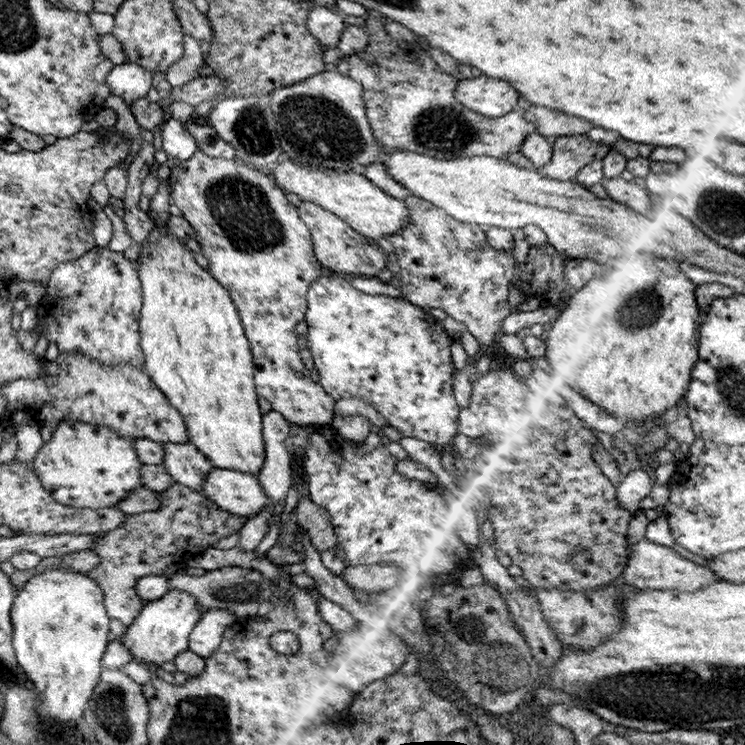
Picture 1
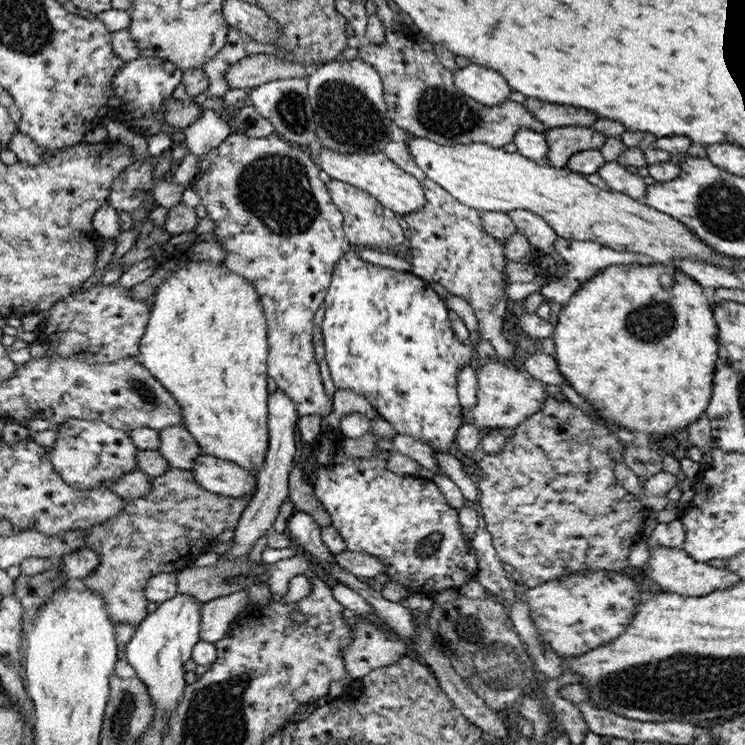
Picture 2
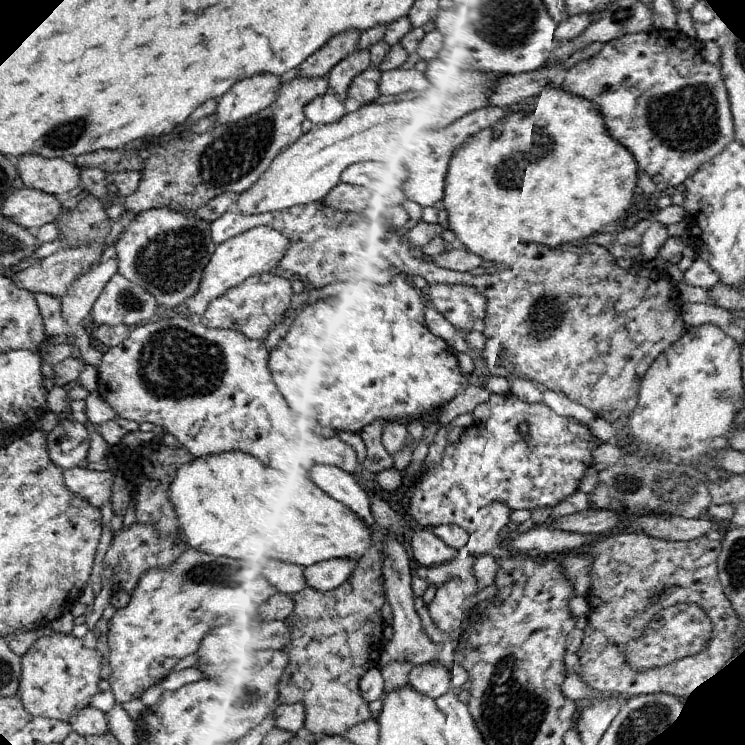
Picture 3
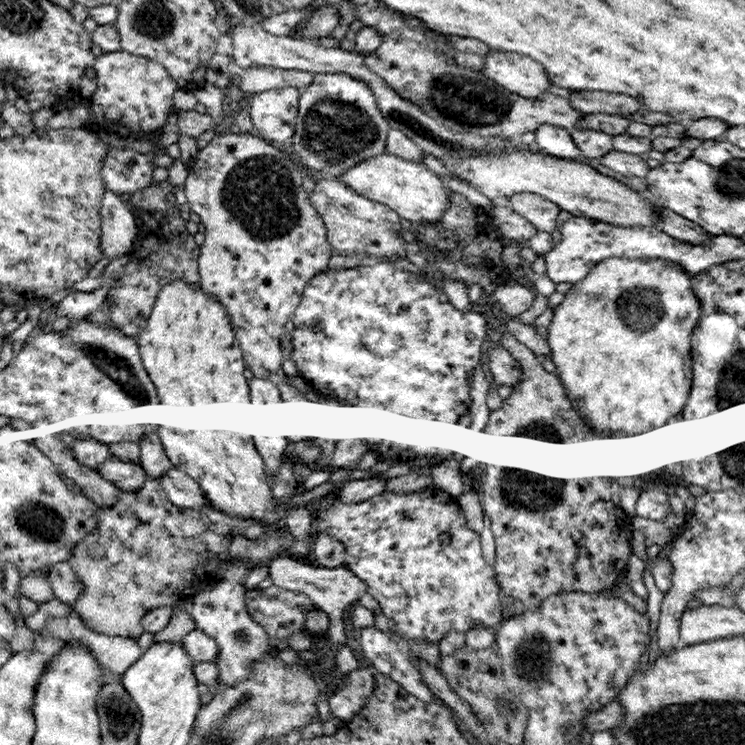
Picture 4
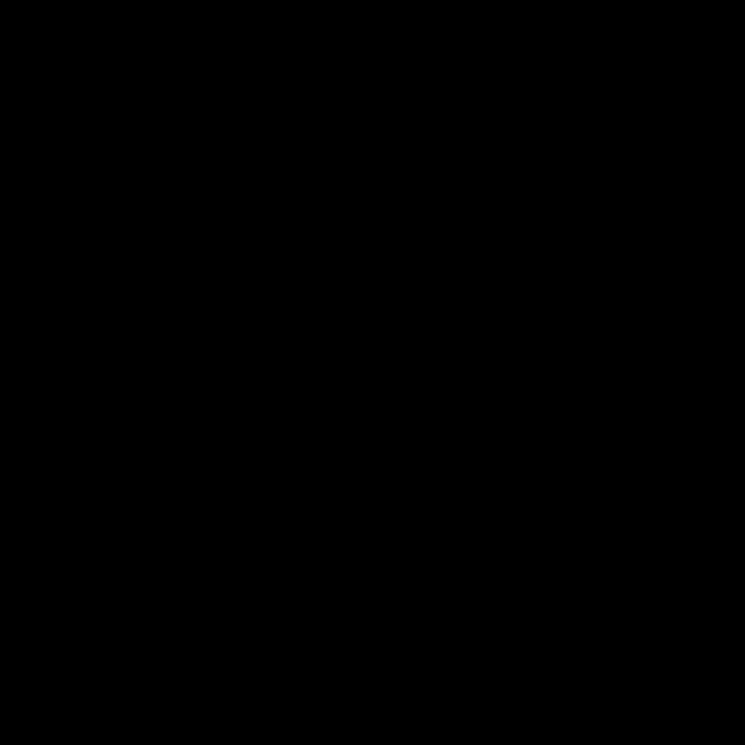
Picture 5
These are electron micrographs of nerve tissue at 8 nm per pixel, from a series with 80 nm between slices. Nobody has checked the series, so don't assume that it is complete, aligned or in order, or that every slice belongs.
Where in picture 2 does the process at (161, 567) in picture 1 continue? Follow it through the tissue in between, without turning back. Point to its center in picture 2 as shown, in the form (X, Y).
(166, 532)

